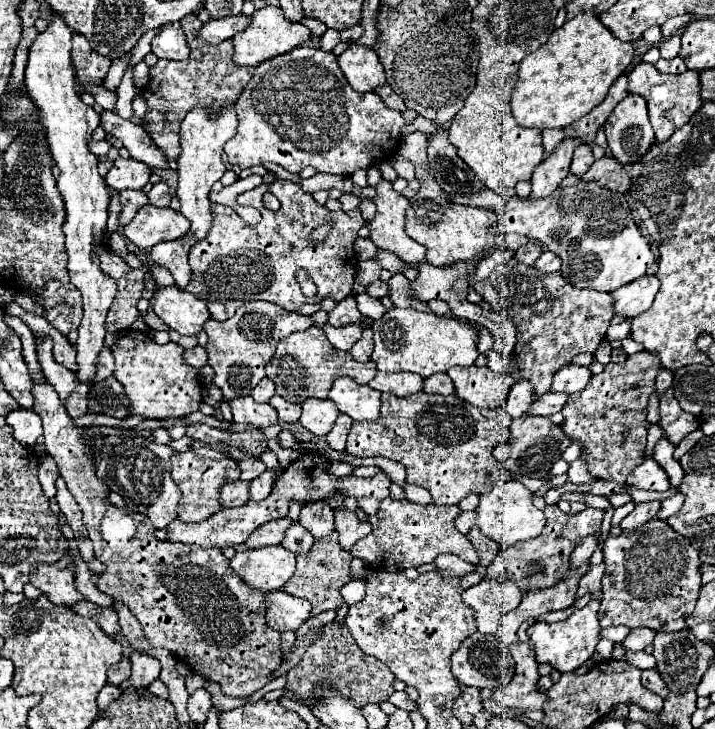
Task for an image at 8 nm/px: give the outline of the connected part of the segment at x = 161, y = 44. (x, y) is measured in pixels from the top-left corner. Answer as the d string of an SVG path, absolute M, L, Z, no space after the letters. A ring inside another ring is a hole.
M166 23L158 29L158 35L152 41L152 53L160 59L188 59L190 47L186 43L186 35L180 23Z

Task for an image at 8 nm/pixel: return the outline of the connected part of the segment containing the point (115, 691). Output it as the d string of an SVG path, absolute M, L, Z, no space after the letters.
M104 685L104 689L98 693L98 709L104 711L104 707L108 707L108 703L112 703L114 699L118 699L122 695L122 689L120 687L114 687L114 685Z

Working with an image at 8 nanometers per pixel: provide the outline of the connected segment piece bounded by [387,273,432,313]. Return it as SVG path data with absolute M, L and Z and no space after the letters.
M402 273L393 274L387 282L390 287L389 297L395 307L414 307L418 311L432 313L427 303L414 299L414 292L410 289L408 279Z

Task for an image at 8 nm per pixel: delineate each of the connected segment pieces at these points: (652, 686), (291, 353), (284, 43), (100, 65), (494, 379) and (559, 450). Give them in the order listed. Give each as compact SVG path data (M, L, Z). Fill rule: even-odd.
M644 669L642 671L642 683L644 683L644 687L648 687L652 693L660 695L662 699L668 697L668 687L664 687L664 681L660 679L656 669Z
M312 325L306 331L292 333L288 339L282 339L276 347L276 355L268 361L266 375L274 381L276 393L290 403L302 403L308 397L326 399L328 391L336 377L348 375L356 383L366 385L376 375L376 365L372 361L360 363L352 359L350 351L340 351L332 347L322 331L322 327Z
M266 5L266 7L254 11L254 15L250 17L250 25L244 31L240 31L240 35L232 37L232 43L234 43L234 61L238 65L258 65L258 63L262 63L266 59L272 59L276 55L292 51L294 47L302 45L310 37L312 37L310 31L302 23L286 21L286 17L280 11L280 7Z
M84 35L72 37L72 65L82 85L100 85L108 73L110 63L112 59L108 55L100 55L98 51L94 51L88 39L84 39Z
M452 367L448 375L454 381L460 399L484 409L502 407L512 385L510 375L496 373L490 367Z
M522 415L520 419L514 419L510 425L510 441L498 445L494 449L494 453L506 471L536 479L536 477L546 477L550 467L562 457L562 453L566 451L568 445L570 445L570 441L564 435L564 431L558 425L552 425L546 417ZM522 455L524 455L524 467L520 467Z

